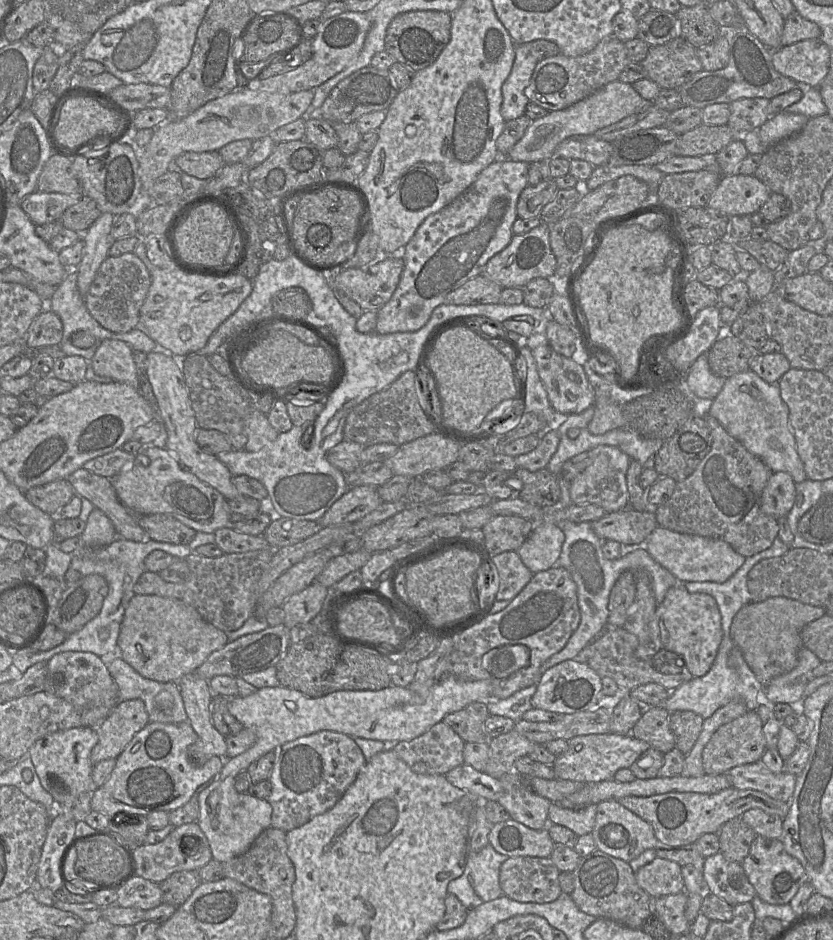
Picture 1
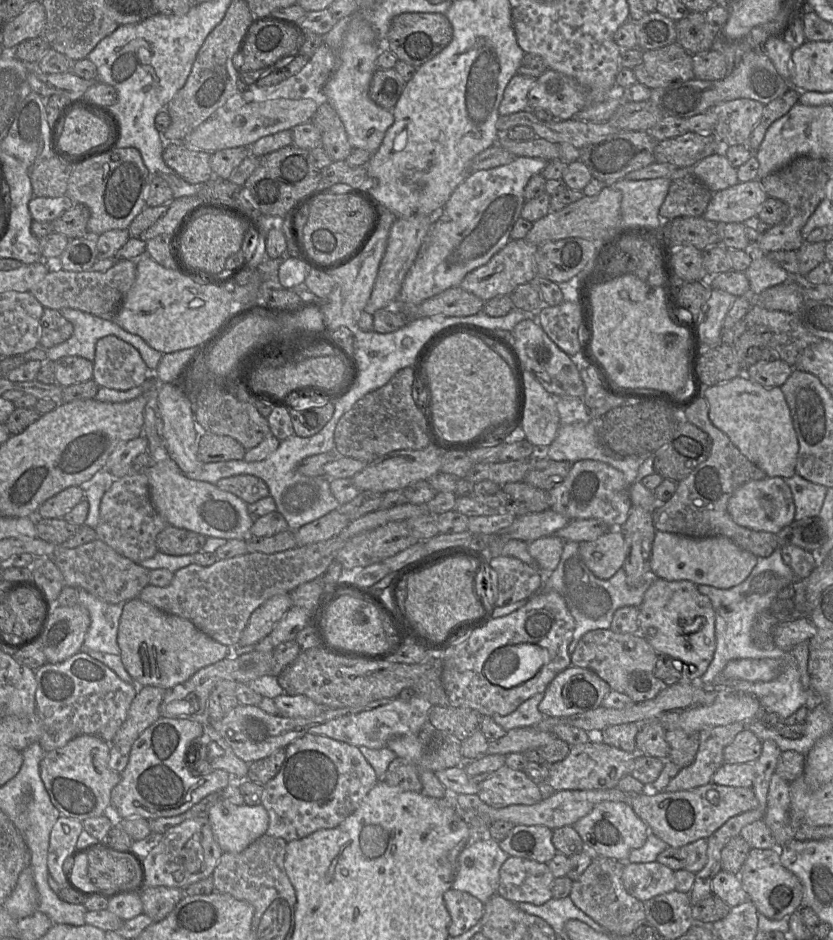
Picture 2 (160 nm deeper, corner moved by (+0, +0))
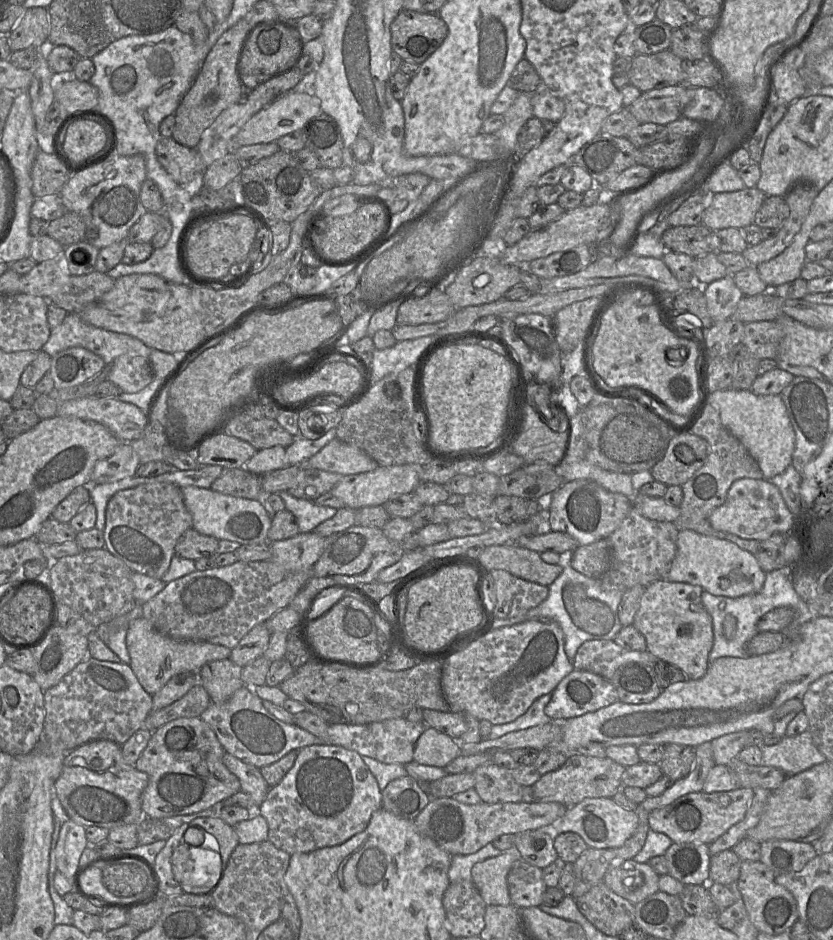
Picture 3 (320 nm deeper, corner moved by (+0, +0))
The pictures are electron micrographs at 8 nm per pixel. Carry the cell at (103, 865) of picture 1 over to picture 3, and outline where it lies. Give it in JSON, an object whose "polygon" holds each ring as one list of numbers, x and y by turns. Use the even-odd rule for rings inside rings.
{"polygon":[[123,858,102,870,103,885,113,895,122,898,148,900,156,893,156,884,151,871,141,862]]}

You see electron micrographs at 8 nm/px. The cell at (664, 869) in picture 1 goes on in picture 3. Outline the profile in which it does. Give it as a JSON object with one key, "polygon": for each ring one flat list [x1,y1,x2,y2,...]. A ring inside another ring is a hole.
{"polygon":[[627,859,612,865,603,882,616,894,637,904,659,891,659,876,648,863]]}

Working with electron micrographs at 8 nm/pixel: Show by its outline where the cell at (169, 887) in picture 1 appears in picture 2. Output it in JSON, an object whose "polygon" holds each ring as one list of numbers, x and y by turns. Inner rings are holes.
{"polygon":[[146,887,140,894,143,913,154,923,166,918,186,896,183,889,169,887]]}

